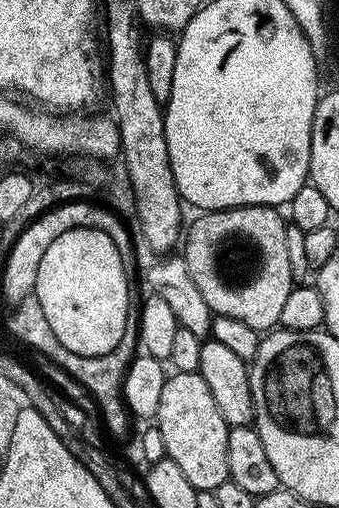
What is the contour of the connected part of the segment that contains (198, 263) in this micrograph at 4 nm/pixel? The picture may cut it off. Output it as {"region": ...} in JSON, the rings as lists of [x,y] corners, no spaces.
{"region":[[[227,207],[224,211],[197,214],[192,228],[189,231],[187,228],[182,239],[182,256],[213,316],[225,315],[242,321],[261,333],[279,324],[286,297],[290,297],[294,286],[290,257],[286,253],[286,219],[280,213],[274,207]]]}

